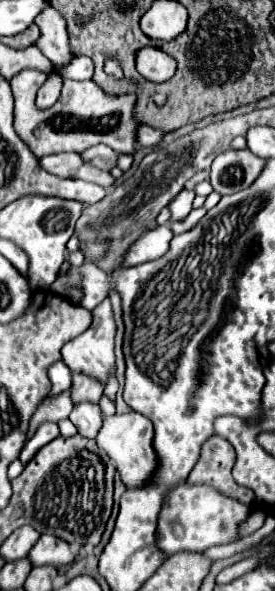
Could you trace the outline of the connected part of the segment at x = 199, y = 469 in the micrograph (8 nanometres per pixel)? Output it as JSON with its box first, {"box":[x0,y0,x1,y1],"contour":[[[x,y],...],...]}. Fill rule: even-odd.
{"box":[187,434,255,508],"contour":[[[213,434],[209,436],[201,446],[201,456],[195,468],[191,470],[187,484],[205,484],[221,492],[223,496],[229,496],[249,508],[255,506],[255,494],[249,488],[241,488],[231,478],[231,468],[235,464],[235,450],[231,444]]]}

